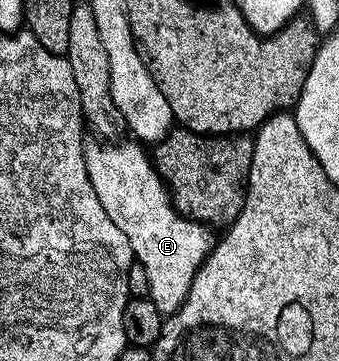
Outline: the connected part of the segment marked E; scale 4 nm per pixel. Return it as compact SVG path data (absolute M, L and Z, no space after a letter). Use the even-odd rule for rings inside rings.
M122 140L117 144L93 141L85 143L92 188L96 188L96 196L100 196L100 204L104 204L104 212L108 212L112 224L128 236L135 259L148 272L148 297L164 316L175 314L184 304L203 260L214 249L216 238L210 235L211 227L178 213L151 155L145 154L137 141Z

